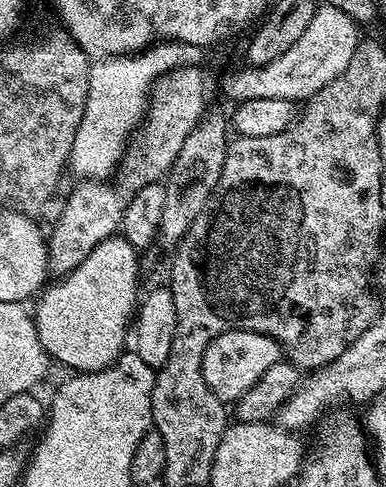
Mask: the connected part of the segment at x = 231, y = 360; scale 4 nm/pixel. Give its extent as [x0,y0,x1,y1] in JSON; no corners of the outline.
[204,330,282,405]

